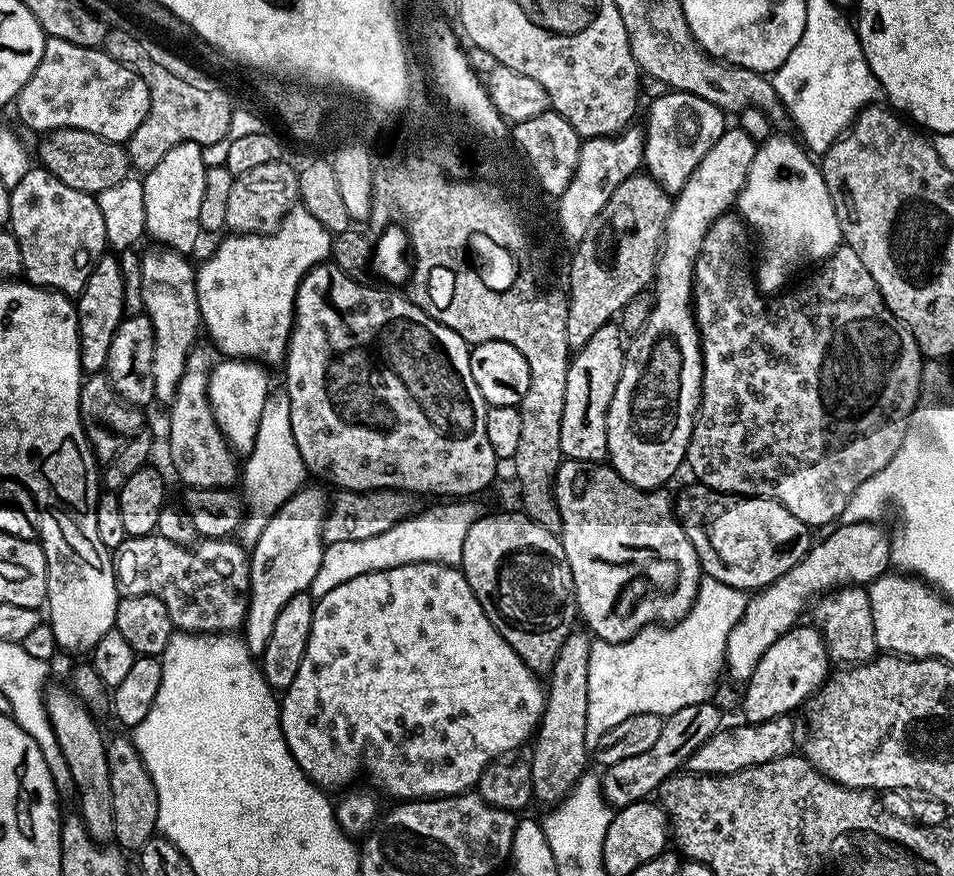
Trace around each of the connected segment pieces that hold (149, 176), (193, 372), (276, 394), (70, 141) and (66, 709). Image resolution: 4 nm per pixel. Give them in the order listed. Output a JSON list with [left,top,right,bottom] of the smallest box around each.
[[143,142,209,253],[167,346,238,488],[238,387,306,550],[39,128,130,194],[44,685,114,844]]

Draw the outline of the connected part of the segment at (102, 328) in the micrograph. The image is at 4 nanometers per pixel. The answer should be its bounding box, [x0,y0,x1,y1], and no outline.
[75,254,125,374]

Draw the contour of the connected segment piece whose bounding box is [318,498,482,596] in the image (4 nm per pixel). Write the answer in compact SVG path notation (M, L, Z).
M468 498L436 502L433 503L436 504L433 508L428 508L425 512L417 511L410 518L398 522L398 526L390 526L386 534L362 538L362 542L334 542L330 546L332 552L352 552L352 556L324 555L318 577L319 595L330 594L334 586L350 582L350 578L358 578L367 572L381 572L407 564L459 565L462 558L462 542L466 542L466 533L482 514L482 508L472 503L476 502Z

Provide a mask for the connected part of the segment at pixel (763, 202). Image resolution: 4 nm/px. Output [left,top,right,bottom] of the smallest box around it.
[738,134,842,294]

